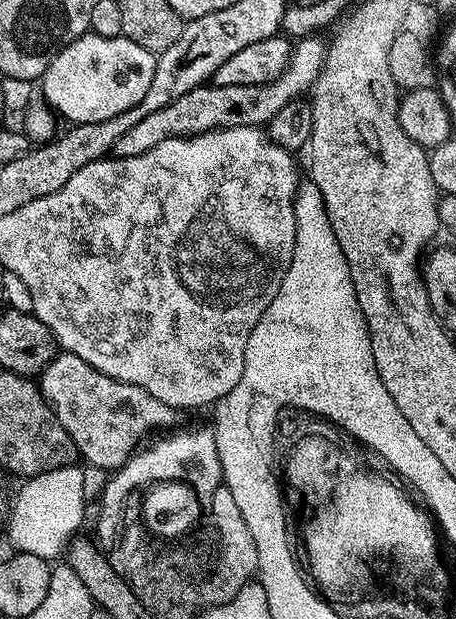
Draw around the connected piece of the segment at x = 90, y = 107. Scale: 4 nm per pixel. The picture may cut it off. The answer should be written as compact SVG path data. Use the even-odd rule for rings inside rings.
M91 30L70 42L46 66L43 76L38 81L38 88L44 91L43 101L56 113L61 121L68 120L69 125L101 122L122 114L134 107L146 95L153 81L157 53L138 46L138 42L130 42L125 36L99 36Z

